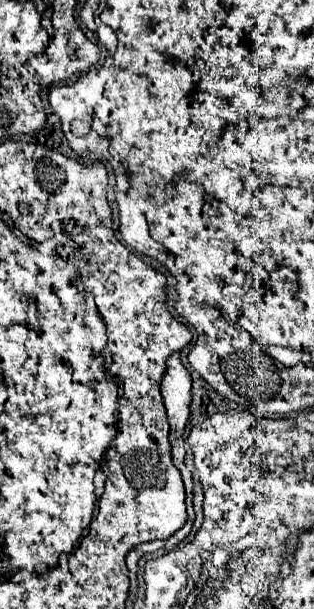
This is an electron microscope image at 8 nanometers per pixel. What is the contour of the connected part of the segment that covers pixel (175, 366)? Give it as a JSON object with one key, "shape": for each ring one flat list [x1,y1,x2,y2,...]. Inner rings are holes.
{"shape":[[169,359,167,373,161,381,161,395,165,399,165,409,167,409,167,419,171,425,171,455,173,463,179,467,187,491,187,523,183,529,179,529,175,535,189,535,193,521,195,521,195,511,193,511,193,481,189,469,183,465,185,459,185,449,183,449,183,431,185,423,189,419,189,403,191,403,191,375,183,367,181,359]]}

